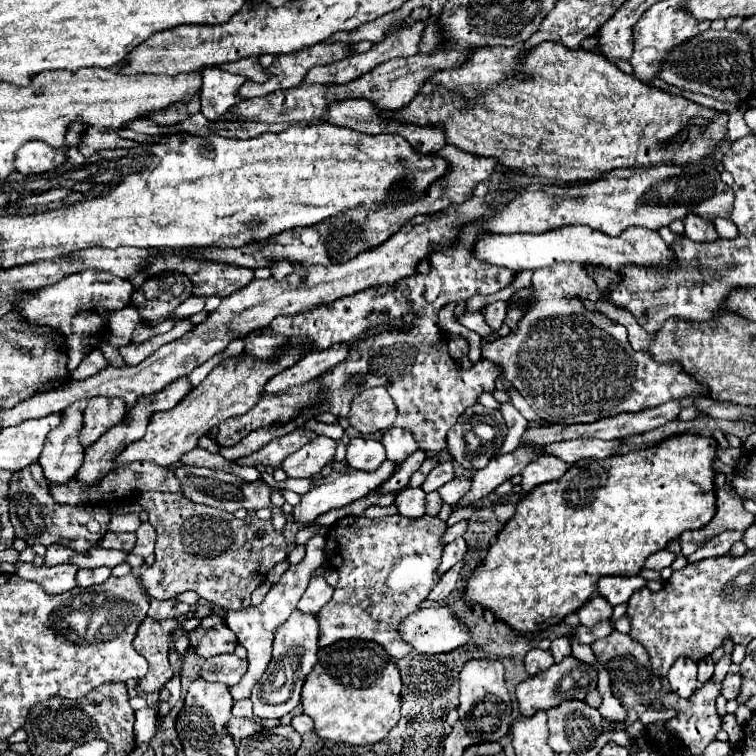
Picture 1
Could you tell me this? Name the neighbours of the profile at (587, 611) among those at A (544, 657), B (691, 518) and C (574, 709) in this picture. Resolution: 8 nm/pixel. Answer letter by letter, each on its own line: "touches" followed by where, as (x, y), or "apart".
A: apart
B: touches (586, 602)
C: apart

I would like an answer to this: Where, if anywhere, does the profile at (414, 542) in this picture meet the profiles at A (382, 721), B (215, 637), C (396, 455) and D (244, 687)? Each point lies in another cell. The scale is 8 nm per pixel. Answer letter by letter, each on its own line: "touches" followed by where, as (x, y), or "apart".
A: touches (362, 639)
B: apart
C: apart
D: touches (324, 548)

